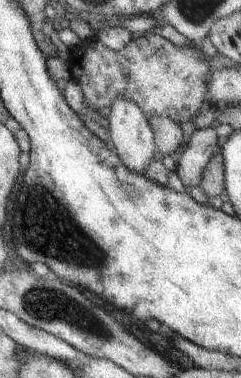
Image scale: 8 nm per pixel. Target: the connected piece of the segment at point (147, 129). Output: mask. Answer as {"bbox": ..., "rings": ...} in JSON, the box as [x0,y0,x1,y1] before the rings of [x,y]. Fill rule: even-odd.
{"bbox":[107,95,156,175],"rings":[[[118,95],[112,101],[112,105],[108,109],[107,119],[107,129],[110,132],[110,139],[112,139],[110,143],[112,144],[112,149],[116,151],[116,155],[120,157],[122,165],[126,165],[126,169],[130,169],[130,173],[142,173],[142,175],[145,175],[146,168],[150,165],[150,161],[154,161],[156,152],[149,119],[144,117],[142,109],[134,101],[130,101],[130,99],[122,97],[122,95]]]}

